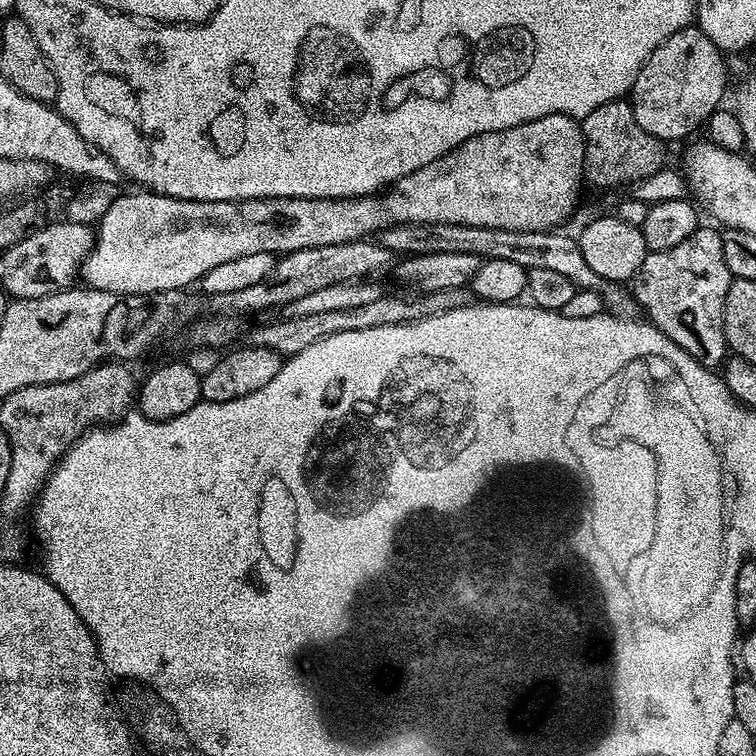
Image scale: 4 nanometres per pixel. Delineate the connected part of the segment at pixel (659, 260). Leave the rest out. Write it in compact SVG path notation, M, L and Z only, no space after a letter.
M698 226L694 234L678 242L678 246L649 252L630 281L630 296L644 307L643 315L659 332L682 346L682 350L702 366L715 369L723 365L728 352L724 333L724 299L734 278L722 255L722 235L712 228Z

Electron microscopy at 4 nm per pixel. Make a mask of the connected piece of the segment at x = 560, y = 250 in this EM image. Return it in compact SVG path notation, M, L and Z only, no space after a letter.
M394 224L382 233L379 233L378 242L386 250L390 250L397 257L405 256L421 256L422 254L474 254L480 257L481 261L497 260L498 258L506 258L506 262L515 262L518 266L532 269L551 269L557 273L561 273L563 277L568 278L577 289L586 291L596 291L603 295L603 299L610 305L620 304L626 300L626 292L624 292L619 283L604 280L598 274L594 274L594 270L590 270L586 258L582 258L582 250L580 249L579 239L575 235L567 236L564 230L553 230L551 232L535 232L534 230L494 230L490 226L462 226L461 224Z

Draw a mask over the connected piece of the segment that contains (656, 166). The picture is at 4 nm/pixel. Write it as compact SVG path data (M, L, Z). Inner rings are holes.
M627 99L611 100L594 114L582 121L584 130L584 174L587 183L596 188L624 188L635 186L650 174L658 174L666 166L664 160L665 141L654 134L646 134L634 118L634 110Z

